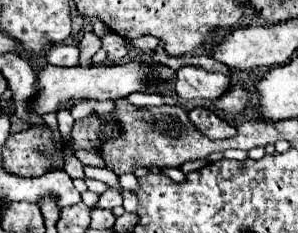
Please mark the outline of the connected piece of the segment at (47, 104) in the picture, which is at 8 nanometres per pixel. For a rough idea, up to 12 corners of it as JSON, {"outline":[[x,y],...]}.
{"outline":[[157,63],[45,65],[33,111],[151,93],[175,71]]}

